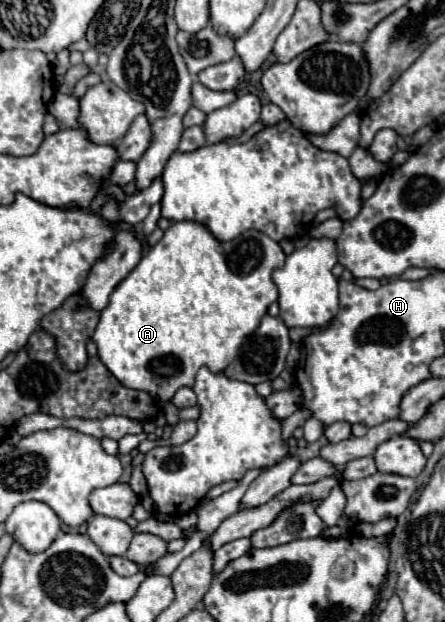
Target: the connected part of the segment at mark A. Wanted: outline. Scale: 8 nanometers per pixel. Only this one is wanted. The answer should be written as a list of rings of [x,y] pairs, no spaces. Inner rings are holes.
[[[178,221],[178,223],[172,223],[172,225],[164,231],[162,239],[160,239],[154,247],[150,247],[150,249],[144,253],[142,261],[134,267],[134,271],[130,271],[130,273],[126,275],[126,279],[122,279],[122,281],[114,287],[114,291],[110,293],[108,305],[102,309],[102,313],[100,313],[100,323],[98,323],[98,327],[96,327],[96,331],[94,331],[94,337],[92,337],[92,341],[94,341],[96,347],[98,347],[98,357],[100,357],[100,361],[110,369],[110,373],[112,373],[122,385],[126,385],[126,387],[130,387],[130,389],[146,391],[146,393],[150,393],[156,401],[170,401],[170,399],[174,397],[174,393],[176,393],[180,387],[192,387],[192,385],[194,385],[194,377],[196,377],[196,373],[198,373],[198,369],[200,369],[202,365],[208,365],[210,371],[218,373],[218,371],[224,371],[224,369],[234,361],[234,357],[238,355],[238,349],[240,349],[240,345],[244,343],[244,339],[246,339],[250,333],[254,333],[254,329],[258,329],[260,319],[266,315],[268,305],[278,299],[278,289],[276,289],[276,285],[272,283],[270,273],[272,273],[276,267],[282,267],[284,259],[286,259],[286,255],[284,255],[282,247],[280,247],[276,241],[272,241],[270,237],[266,237],[264,233],[254,231],[254,229],[246,231],[244,235],[240,235],[240,237],[234,239],[234,241],[222,243],[222,241],[218,241],[202,223],[198,223],[198,221]]]

